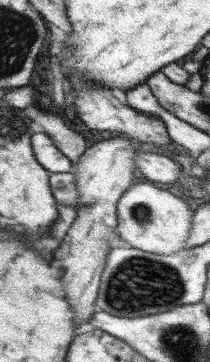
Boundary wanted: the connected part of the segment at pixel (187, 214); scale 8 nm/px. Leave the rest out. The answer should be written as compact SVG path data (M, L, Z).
M148 180L134 184L134 188L130 188L130 192L126 192L126 196L118 200L116 216L118 216L118 232L130 246L138 246L140 250L165 255L191 248L189 240L193 232L194 211L186 200L154 186Z

